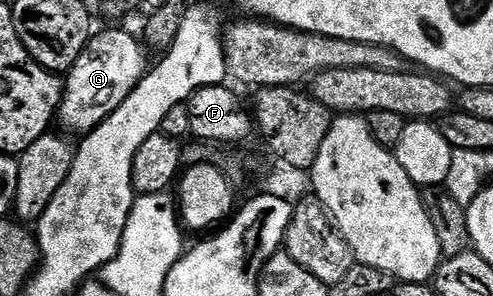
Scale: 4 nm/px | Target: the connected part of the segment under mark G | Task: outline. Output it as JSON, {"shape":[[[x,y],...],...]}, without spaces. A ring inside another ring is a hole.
{"shape":[[[103,30],[87,41],[87,46],[71,65],[65,78],[63,103],[59,105],[57,115],[65,129],[82,132],[94,130],[131,95],[149,66],[149,61],[143,55],[144,43],[136,35],[135,38],[123,30]]]}

